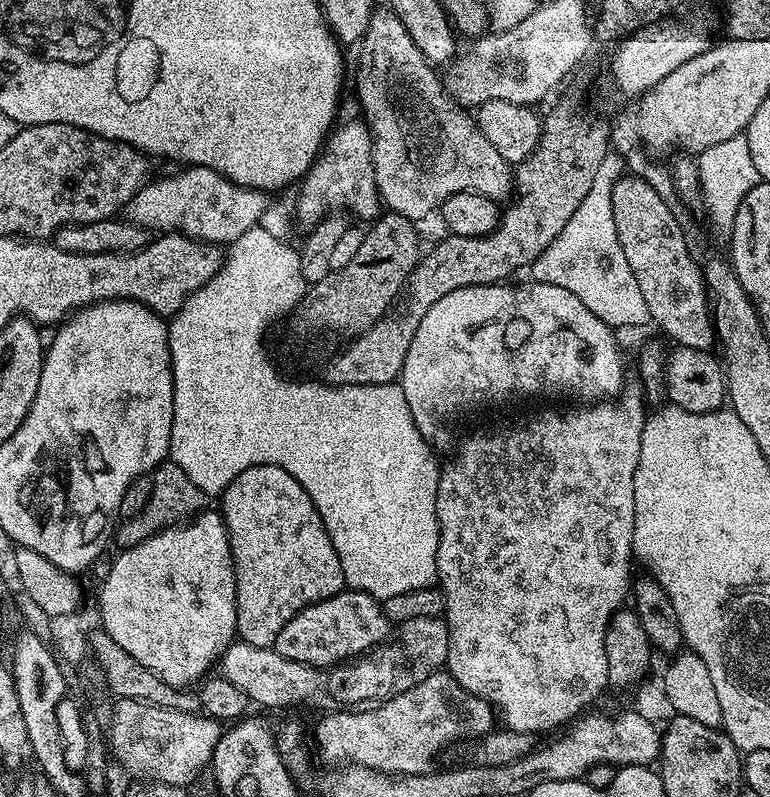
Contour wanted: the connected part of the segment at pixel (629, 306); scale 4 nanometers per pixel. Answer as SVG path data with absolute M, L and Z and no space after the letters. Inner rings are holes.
M610 150L598 165L594 186L590 186L586 198L582 198L578 210L574 210L570 222L566 222L562 234L558 234L558 238L554 238L554 242L550 242L550 246L546 246L530 266L531 279L535 283L570 290L570 294L590 310L590 314L602 318L602 322L614 330L649 323L646 298L642 298L638 278L634 278L634 270L630 270L630 262L626 262L622 242L618 242L618 230L614 230L612 187L625 172L623 158L616 150Z

